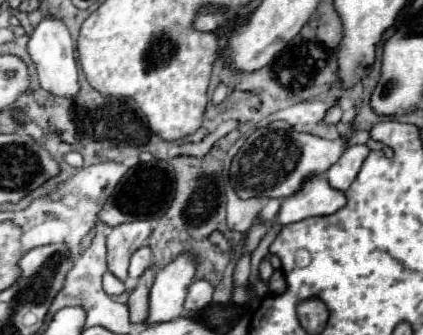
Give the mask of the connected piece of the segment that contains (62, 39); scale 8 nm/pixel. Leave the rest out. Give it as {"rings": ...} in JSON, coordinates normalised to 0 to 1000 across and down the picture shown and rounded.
{"rings":[[[99,60],[85,90],[71,107],[66,149],[76,179],[85,185],[90,209],[90,239],[104,269],[113,269],[123,287],[151,287],[151,293],[180,293],[189,275],[189,245],[184,245],[184,197],[175,173],[175,131],[170,113],[156,90],[156,78],[142,60]]]}

